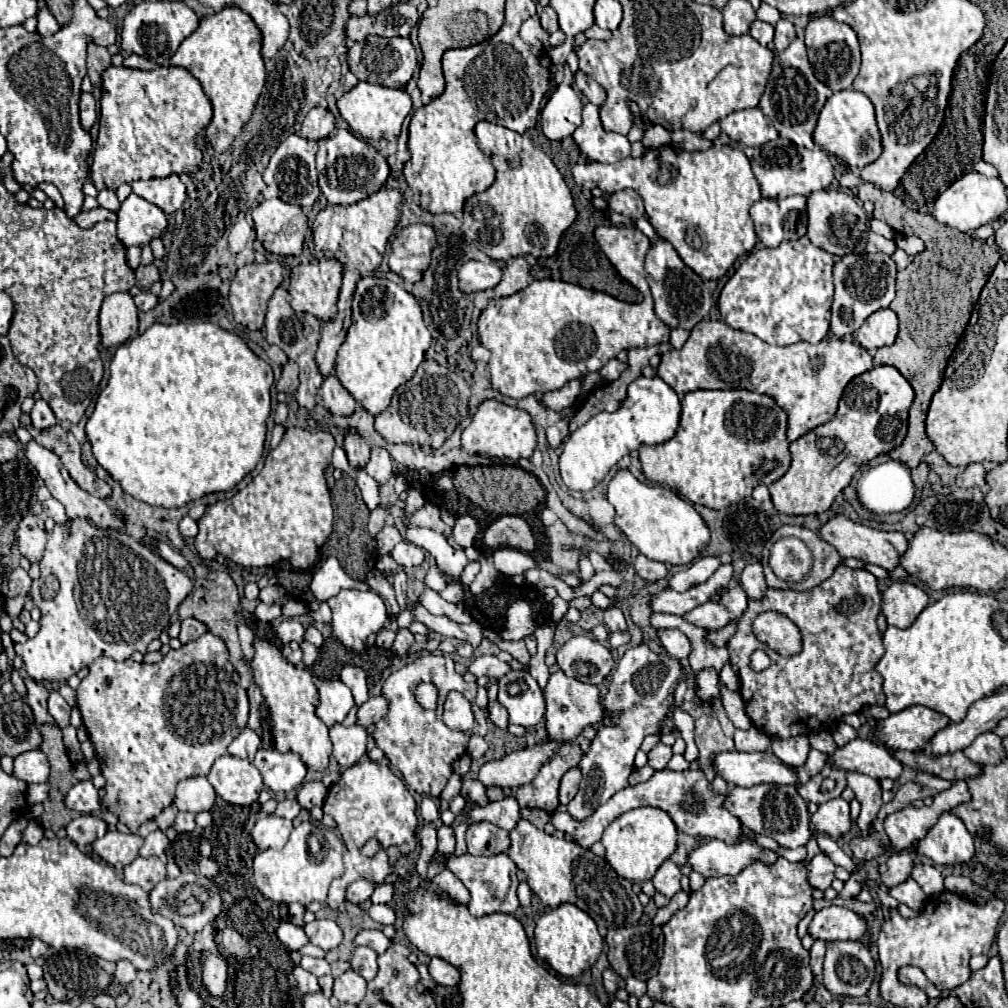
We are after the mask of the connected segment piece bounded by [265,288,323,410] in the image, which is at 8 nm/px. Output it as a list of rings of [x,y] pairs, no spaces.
[[[277,288],[275,296],[271,298],[269,310],[267,310],[267,318],[265,318],[265,334],[267,334],[267,342],[279,346],[291,360],[297,362],[299,366],[299,388],[295,392],[295,398],[299,402],[299,406],[313,410],[315,408],[315,394],[323,382],[323,376],[319,372],[319,366],[315,362],[315,352],[317,352],[317,344],[321,340],[321,322],[311,316],[311,314],[295,314],[295,310],[291,308],[291,296],[287,290]]]

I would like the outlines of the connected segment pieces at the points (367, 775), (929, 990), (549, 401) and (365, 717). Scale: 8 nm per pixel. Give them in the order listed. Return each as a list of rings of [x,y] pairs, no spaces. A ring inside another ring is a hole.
[[[365,760],[365,762],[359,762],[351,768],[347,768],[341,774],[341,780],[329,788],[329,794],[327,794],[325,804],[323,804],[323,812],[329,814],[337,822],[339,834],[347,846],[347,852],[343,856],[345,872],[341,878],[331,882],[329,896],[325,900],[325,904],[329,904],[331,908],[337,908],[343,902],[345,888],[353,880],[365,876],[365,878],[381,884],[383,878],[393,872],[393,866],[389,864],[389,856],[387,856],[389,846],[399,846],[401,854],[409,854],[415,850],[415,844],[417,844],[417,838],[415,838],[417,802],[411,796],[411,792],[407,790],[407,786],[403,784],[403,780],[391,772],[391,768],[385,760],[383,762]],[[371,838],[375,838],[381,844],[381,850],[369,858],[361,852],[361,848]]]
[[[904,966],[897,972],[897,976],[899,976],[901,984],[918,986],[930,999],[942,997],[942,992],[931,984],[924,973],[917,967]]]
[[[575,378],[575,380],[567,382],[563,388],[555,390],[555,392],[547,392],[547,394],[541,398],[541,402],[543,402],[547,408],[551,408],[551,410],[561,412],[561,410],[573,406],[575,398],[577,398],[579,392],[581,392],[581,386],[583,386],[583,380],[581,380],[581,378]]]
[[[371,696],[365,704],[359,706],[359,712],[357,712],[357,722],[363,724],[365,728],[379,722],[389,710],[389,702],[385,696]]]

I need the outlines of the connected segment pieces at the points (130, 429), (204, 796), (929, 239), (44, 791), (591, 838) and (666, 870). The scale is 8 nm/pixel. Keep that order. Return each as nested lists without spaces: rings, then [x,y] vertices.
[[[199,322],[193,326],[185,326],[185,324],[153,324],[151,328],[147,328],[141,336],[121,344],[111,360],[111,376],[109,376],[109,384],[105,386],[105,390],[101,390],[95,410],[91,414],[91,418],[87,420],[87,436],[89,442],[93,446],[93,456],[95,460],[111,474],[113,480],[117,480],[121,484],[121,488],[131,494],[133,498],[147,502],[151,506],[163,506],[163,508],[181,508],[191,500],[203,498],[207,494],[213,492],[225,492],[231,490],[235,484],[239,484],[259,462],[259,458],[263,456],[263,446],[265,446],[267,432],[267,418],[271,413],[271,395],[270,388],[273,384],[273,370],[267,362],[263,362],[257,354],[251,352],[251,348],[247,346],[247,342],[235,334],[235,332],[227,332],[211,322]]]
[[[197,776],[197,778],[187,778],[187,780],[181,780],[177,784],[177,794],[175,794],[175,806],[179,810],[185,810],[185,812],[203,812],[203,810],[209,810],[215,802],[215,790],[211,788],[209,780],[203,778],[203,776]]]
[[[863,182],[859,186],[859,198],[871,200],[875,204],[873,218],[887,222],[891,228],[903,228],[903,236],[917,236],[925,242],[925,250],[909,256],[909,266],[897,272],[897,296],[889,306],[899,316],[897,340],[891,346],[879,348],[873,357],[875,366],[895,366],[915,390],[915,400],[909,410],[909,432],[903,444],[889,452],[889,456],[893,460],[901,460],[909,468],[917,468],[923,456],[935,450],[933,442],[925,434],[925,418],[931,398],[943,382],[947,360],[953,354],[957,340],[963,334],[971,310],[981,294],[981,288],[989,280],[1001,254],[997,246],[989,246],[973,234],[939,224],[931,214],[909,210],[891,192],[883,192],[869,182]]]
[[[29,784],[27,788],[27,798],[29,798],[29,804],[37,804],[37,802],[43,802],[49,794],[50,786],[45,784]]]
[[[659,770],[655,772],[647,782],[637,784],[637,786],[627,786],[623,792],[617,792],[611,800],[601,804],[591,816],[583,820],[575,820],[569,812],[555,812],[551,822],[553,826],[563,832],[567,838],[577,842],[583,848],[591,848],[597,840],[601,840],[605,828],[617,820],[621,814],[641,808],[641,806],[657,806],[663,808],[675,822],[675,826],[691,836],[701,836],[701,838],[719,838],[725,842],[735,842],[741,840],[741,824],[735,816],[731,816],[727,810],[719,808],[723,804],[721,794],[713,794],[711,784],[705,780],[701,770],[685,770],[685,772],[669,772],[669,770]]]
[[[665,860],[655,872],[655,876],[651,878],[651,882],[655,884],[655,890],[667,898],[673,898],[681,890],[679,880],[681,880],[681,872],[671,860]]]

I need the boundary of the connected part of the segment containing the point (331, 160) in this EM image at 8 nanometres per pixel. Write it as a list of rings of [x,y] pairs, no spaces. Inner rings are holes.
[[[337,130],[333,136],[319,140],[317,146],[319,146],[317,150],[319,188],[329,204],[341,204],[341,206],[355,204],[369,196],[365,190],[367,176],[373,176],[375,184],[377,180],[385,182],[389,176],[389,164],[385,156],[379,150],[375,150],[369,142],[355,138],[349,130]]]

